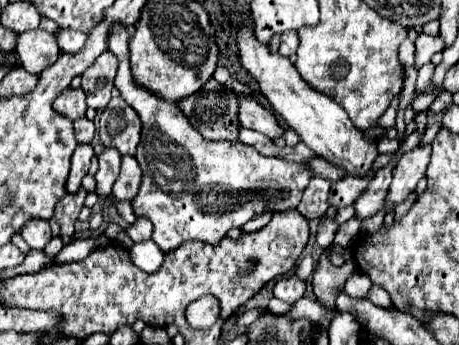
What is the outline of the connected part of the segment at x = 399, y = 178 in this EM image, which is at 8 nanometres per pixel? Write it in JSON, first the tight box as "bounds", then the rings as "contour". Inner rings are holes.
{"bounds":[383,146,429,210],"contour":[[[429,146],[413,148],[411,152],[403,154],[393,170],[393,182],[389,186],[389,192],[385,196],[383,210],[395,210],[409,194],[415,192],[419,180],[425,176],[427,164],[429,164]]]}

